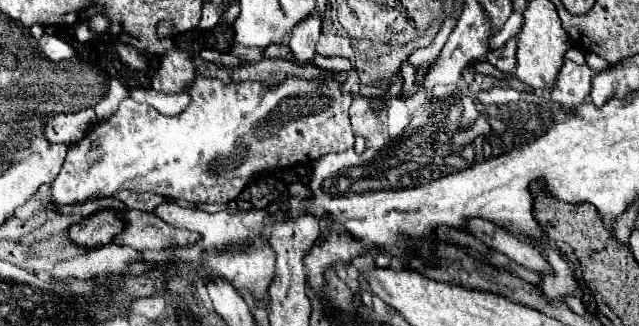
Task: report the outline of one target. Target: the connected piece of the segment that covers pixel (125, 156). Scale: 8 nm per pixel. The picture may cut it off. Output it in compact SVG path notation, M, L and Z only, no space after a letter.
M332 74L310 82L288 78L280 86L266 86L260 82L222 84L220 80L198 76L188 94L192 96L192 102L178 116L164 116L148 104L126 98L114 116L98 122L82 140L68 146L62 172L54 184L50 184L48 196L42 202L44 208L58 210L86 200L114 198L122 190L154 192L170 198L182 198L192 204L226 204L234 200L248 180L260 172L312 163L324 154L344 152L354 146L354 134L348 120L352 96L342 94L342 84L334 82Z

